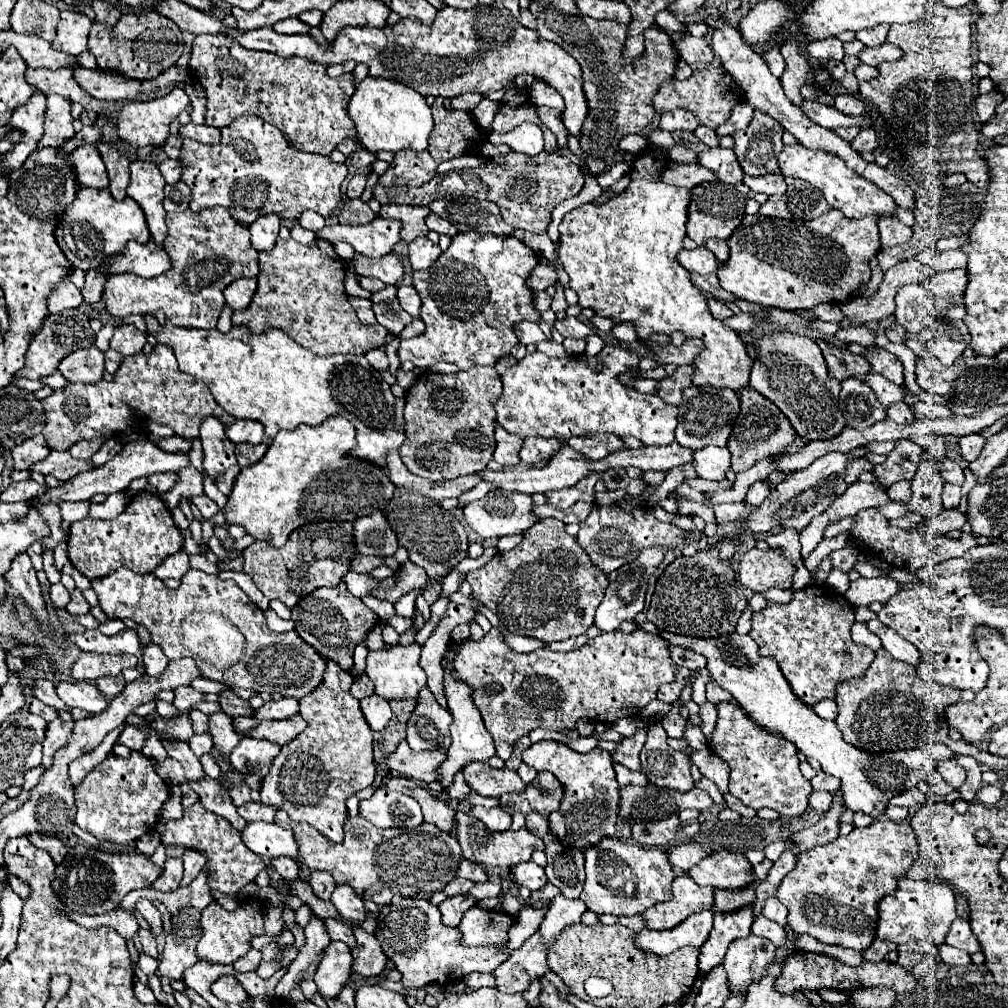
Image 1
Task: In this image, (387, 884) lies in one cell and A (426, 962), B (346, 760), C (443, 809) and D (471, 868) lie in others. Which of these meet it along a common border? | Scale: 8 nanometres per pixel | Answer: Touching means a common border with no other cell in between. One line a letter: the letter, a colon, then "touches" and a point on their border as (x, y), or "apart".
A: touches (404, 896)
B: touches (315, 827)
C: touches (439, 828)
D: touches (457, 867)

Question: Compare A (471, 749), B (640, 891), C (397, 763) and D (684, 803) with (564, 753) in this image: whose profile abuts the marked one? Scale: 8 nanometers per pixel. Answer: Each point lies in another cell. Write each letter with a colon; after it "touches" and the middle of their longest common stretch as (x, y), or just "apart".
A: apart
B: touches (600, 842)
C: apart
D: touches (619, 803)

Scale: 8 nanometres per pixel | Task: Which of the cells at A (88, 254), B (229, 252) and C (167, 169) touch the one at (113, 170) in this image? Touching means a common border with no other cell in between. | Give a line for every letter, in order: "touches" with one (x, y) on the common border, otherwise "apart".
A: touches (114, 197)
B: apart
C: apart

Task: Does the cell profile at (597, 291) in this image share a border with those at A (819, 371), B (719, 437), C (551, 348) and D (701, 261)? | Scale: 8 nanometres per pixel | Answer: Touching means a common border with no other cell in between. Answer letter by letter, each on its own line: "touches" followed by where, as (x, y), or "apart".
A: touches (749, 373)
B: touches (717, 388)
C: apart
D: touches (679, 263)

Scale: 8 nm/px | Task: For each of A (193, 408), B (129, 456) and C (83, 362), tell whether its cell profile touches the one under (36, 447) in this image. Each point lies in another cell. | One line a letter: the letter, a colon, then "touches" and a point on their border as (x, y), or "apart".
A: touches (46, 441)
B: apart
C: apart

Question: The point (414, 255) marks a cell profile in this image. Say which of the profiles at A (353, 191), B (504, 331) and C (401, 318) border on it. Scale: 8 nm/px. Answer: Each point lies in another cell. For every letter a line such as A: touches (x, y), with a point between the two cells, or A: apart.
A: apart
B: touches (430, 266)
C: apart

